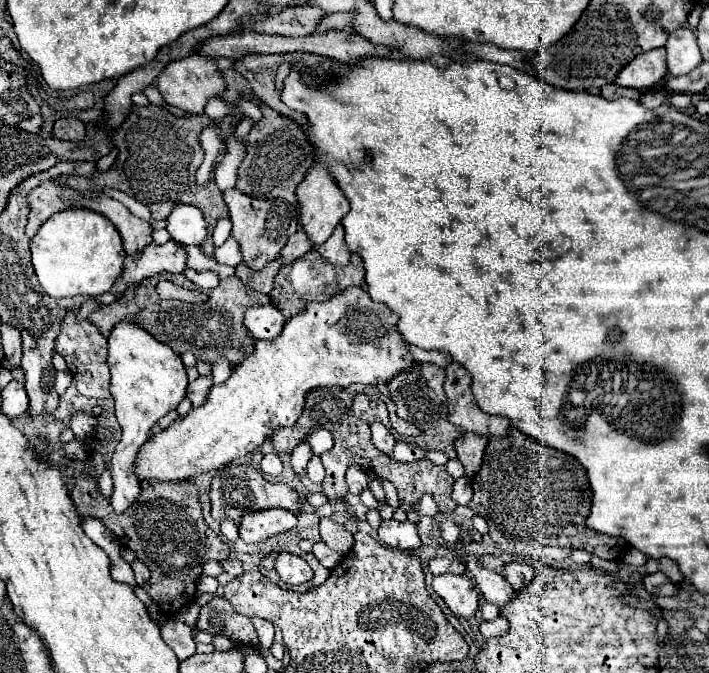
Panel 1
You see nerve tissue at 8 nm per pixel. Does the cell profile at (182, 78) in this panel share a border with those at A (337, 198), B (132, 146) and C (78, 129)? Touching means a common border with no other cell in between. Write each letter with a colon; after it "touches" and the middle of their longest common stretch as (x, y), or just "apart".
A: apart
B: touches (224, 84)
C: apart

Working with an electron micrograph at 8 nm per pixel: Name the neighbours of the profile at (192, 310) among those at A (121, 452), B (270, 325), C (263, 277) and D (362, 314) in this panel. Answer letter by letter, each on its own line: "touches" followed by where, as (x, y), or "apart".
A: touches (146, 331)
B: touches (243, 319)
C: touches (250, 287)
D: touches (246, 356)

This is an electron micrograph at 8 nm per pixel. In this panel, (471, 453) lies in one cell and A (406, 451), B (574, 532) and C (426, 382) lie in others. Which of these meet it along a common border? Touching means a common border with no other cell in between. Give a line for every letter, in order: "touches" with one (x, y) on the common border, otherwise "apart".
A: apart
B: touches (481, 459)
C: touches (454, 446)

